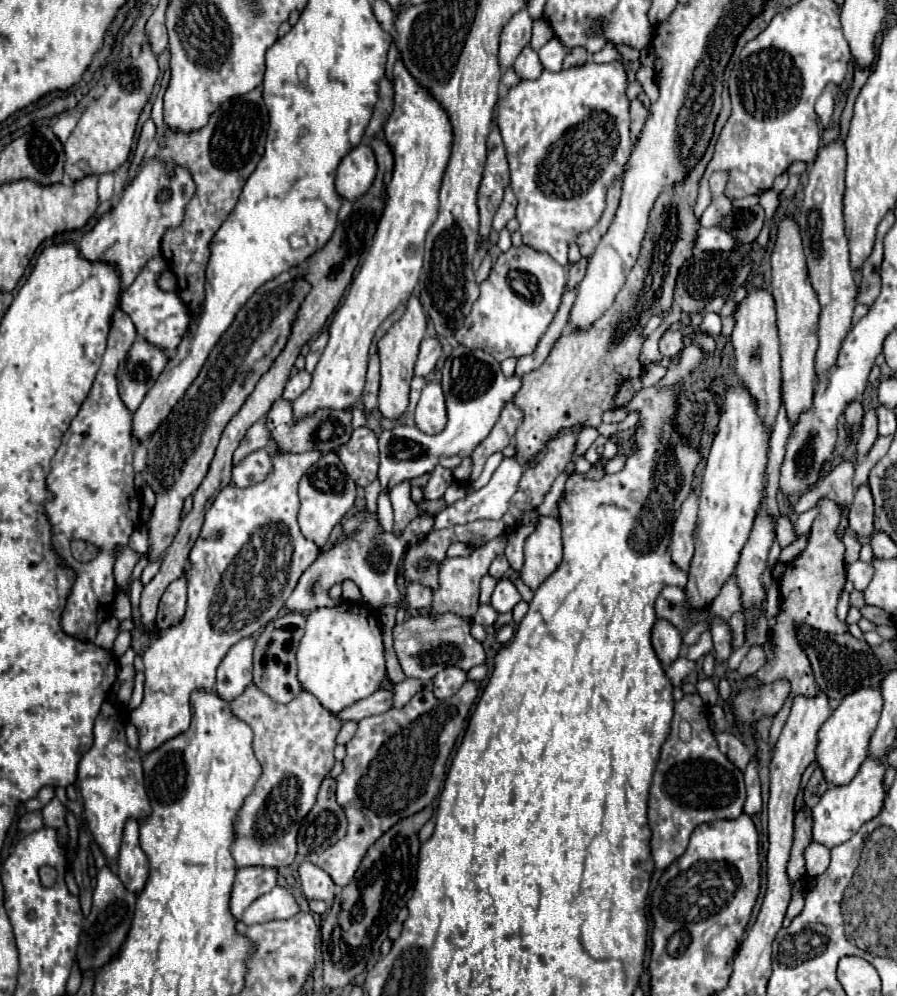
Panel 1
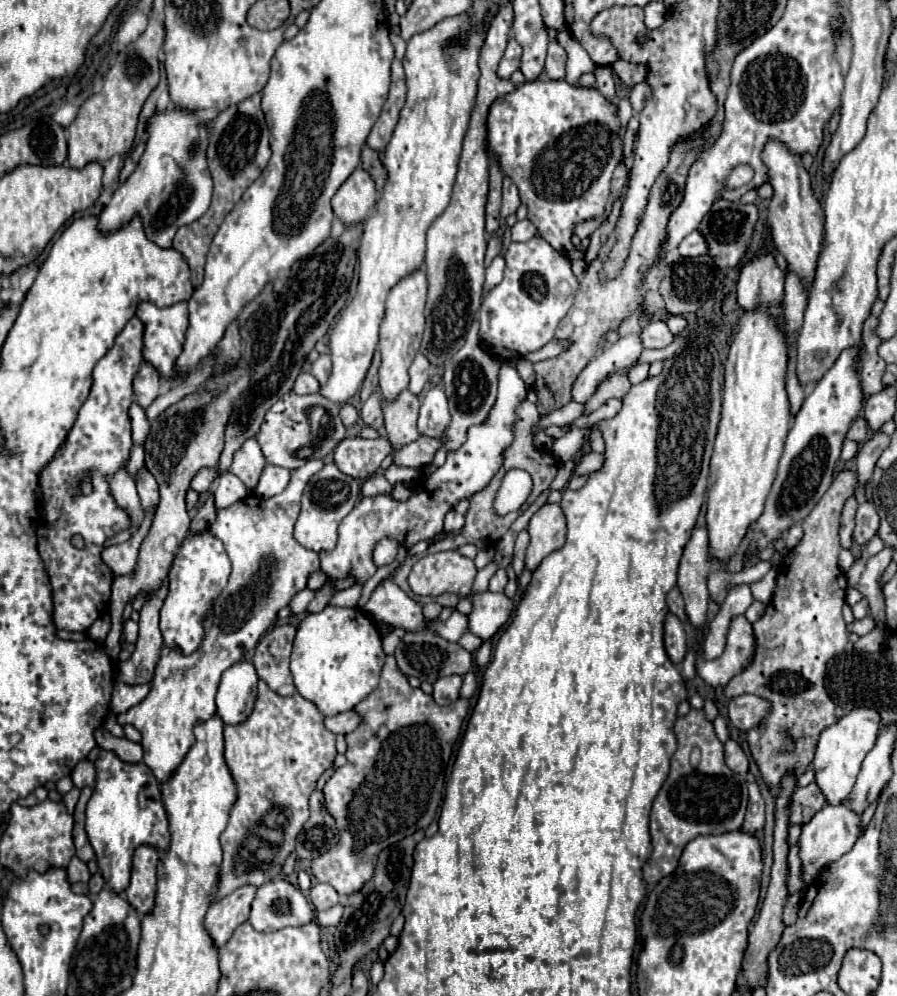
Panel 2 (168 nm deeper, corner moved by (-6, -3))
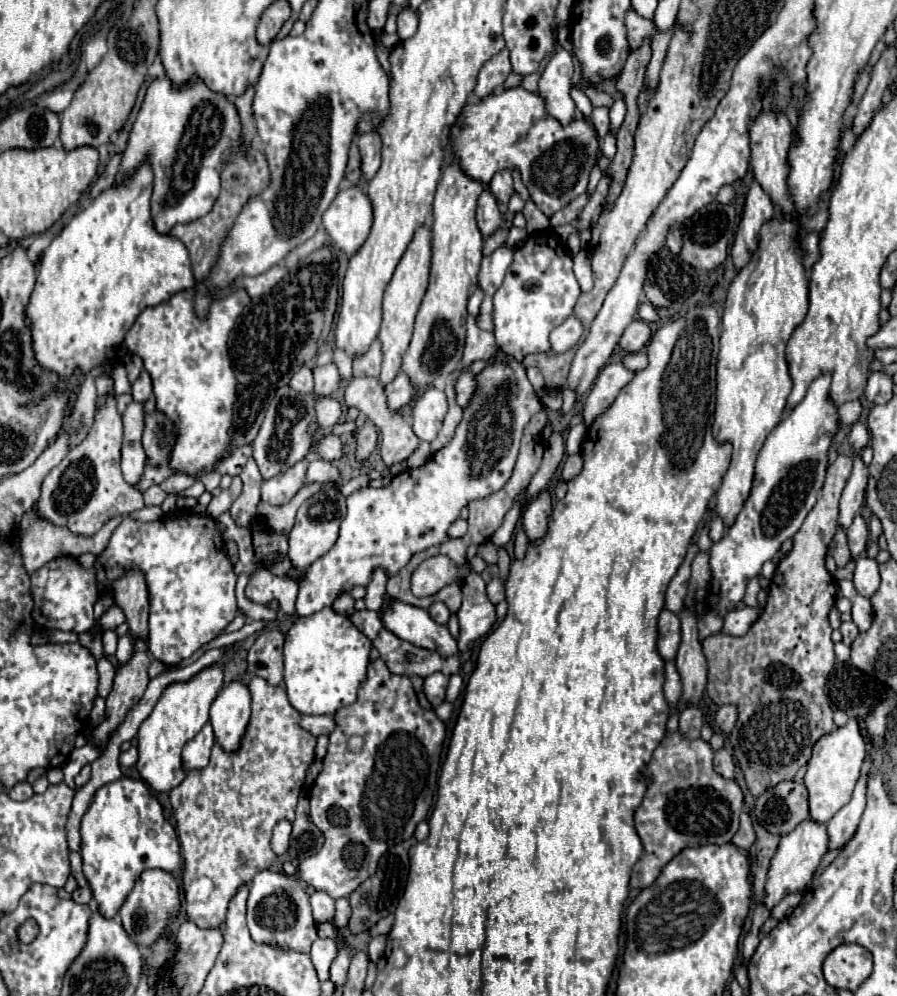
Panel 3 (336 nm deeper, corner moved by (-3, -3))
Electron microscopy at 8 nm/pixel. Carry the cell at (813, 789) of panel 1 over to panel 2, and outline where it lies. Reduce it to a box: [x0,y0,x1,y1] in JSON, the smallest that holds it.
[789,782,825,824]

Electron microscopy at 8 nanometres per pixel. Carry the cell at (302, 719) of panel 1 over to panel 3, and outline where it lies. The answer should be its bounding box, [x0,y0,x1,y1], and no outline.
[170,678,316,928]

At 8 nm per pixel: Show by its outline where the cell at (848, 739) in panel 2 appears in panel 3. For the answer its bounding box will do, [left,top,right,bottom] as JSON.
[804,718,866,822]

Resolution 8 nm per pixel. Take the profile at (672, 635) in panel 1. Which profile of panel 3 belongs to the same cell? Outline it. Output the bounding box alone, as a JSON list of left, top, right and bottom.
[658,610,680,662]

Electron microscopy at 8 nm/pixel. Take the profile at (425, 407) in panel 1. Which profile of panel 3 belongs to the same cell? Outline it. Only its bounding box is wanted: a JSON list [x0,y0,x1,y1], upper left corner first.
[412,386,448,442]

